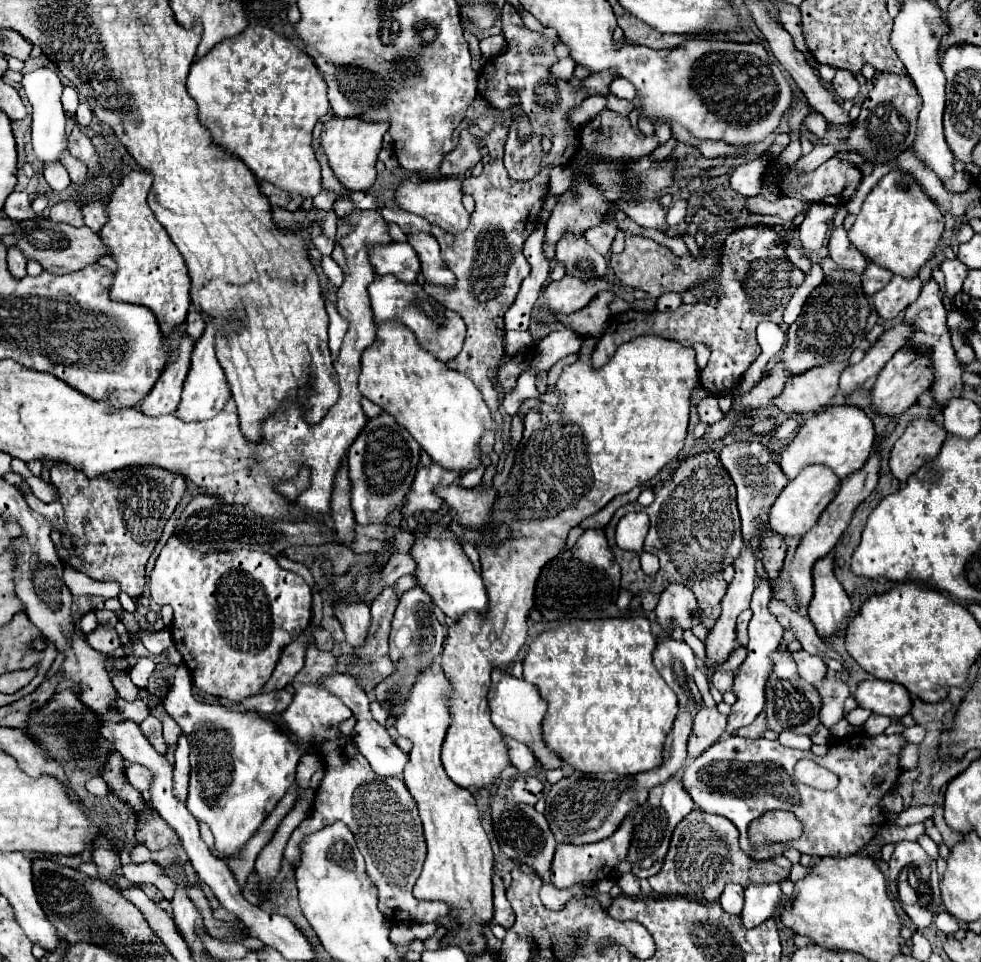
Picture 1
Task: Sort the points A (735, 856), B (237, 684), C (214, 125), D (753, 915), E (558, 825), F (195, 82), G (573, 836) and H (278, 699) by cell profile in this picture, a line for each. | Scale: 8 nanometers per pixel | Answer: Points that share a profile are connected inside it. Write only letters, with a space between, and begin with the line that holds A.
A
B
C F
D
E G
H

